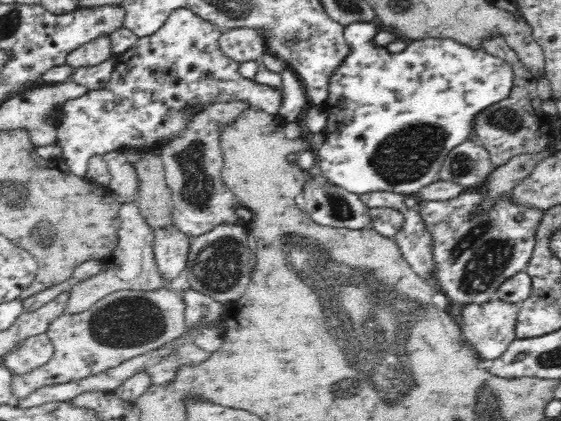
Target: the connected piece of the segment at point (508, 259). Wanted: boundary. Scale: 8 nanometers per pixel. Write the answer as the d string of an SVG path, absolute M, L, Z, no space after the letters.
M470 188L450 200L422 200L416 206L426 230L432 235L436 279L442 292L456 304L482 304L496 298L498 289L510 276L527 268L536 244L536 230L544 209L514 203L510 194L502 195L487 210L478 213L484 195Z

